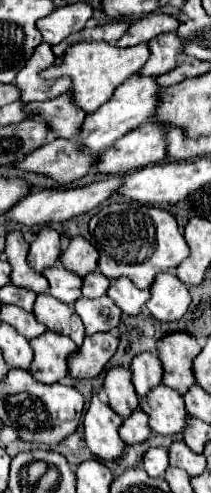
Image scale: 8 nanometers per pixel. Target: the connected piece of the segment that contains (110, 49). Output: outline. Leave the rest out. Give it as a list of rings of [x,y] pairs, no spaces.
[[[82,41],[82,43],[68,47],[68,51],[62,57],[58,57],[50,69],[42,71],[40,77],[44,77],[44,79],[70,77],[72,79],[72,85],[70,85],[72,101],[84,113],[92,113],[112,97],[112,91],[120,83],[124,83],[124,79],[128,79],[128,75],[134,75],[136,71],[140,71],[140,67],[146,63],[146,59],[148,59],[148,45],[146,43],[136,45],[136,47],[118,49],[108,43]]]

